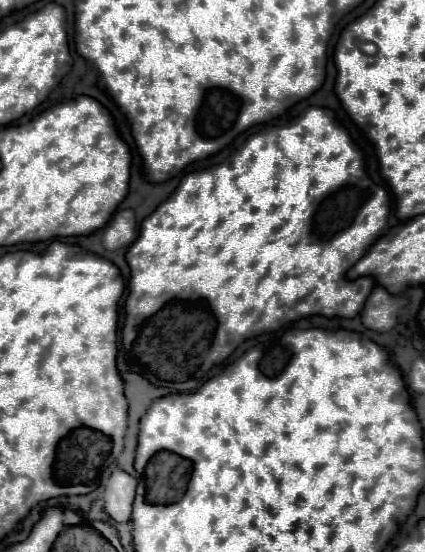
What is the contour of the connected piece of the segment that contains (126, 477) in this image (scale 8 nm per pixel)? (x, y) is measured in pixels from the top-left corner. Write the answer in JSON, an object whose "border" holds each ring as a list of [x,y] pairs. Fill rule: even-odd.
{"border":[[[122,470],[112,472],[104,490],[104,512],[116,524],[130,520],[134,490],[136,490],[136,480],[130,474]]]}

